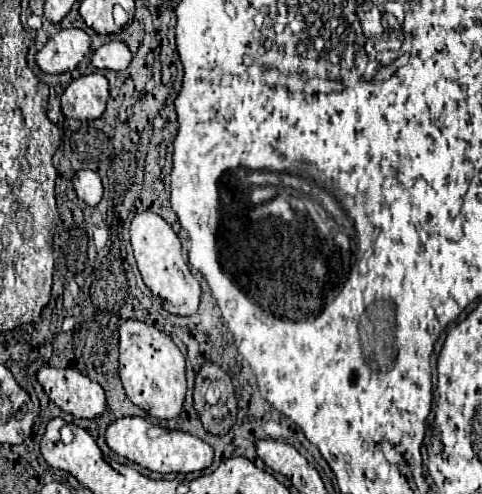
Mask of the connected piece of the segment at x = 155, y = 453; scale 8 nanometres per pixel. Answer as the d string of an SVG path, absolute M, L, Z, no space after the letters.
M136 416L118 418L116 422L112 422L106 430L106 444L116 454L140 464L142 468L148 468L148 470L154 470L160 474L200 472L200 470L208 468L214 458L214 450L204 440L200 440L192 434L180 432L180 430L168 430L168 428L154 426L152 422L148 422L144 418L136 418Z

